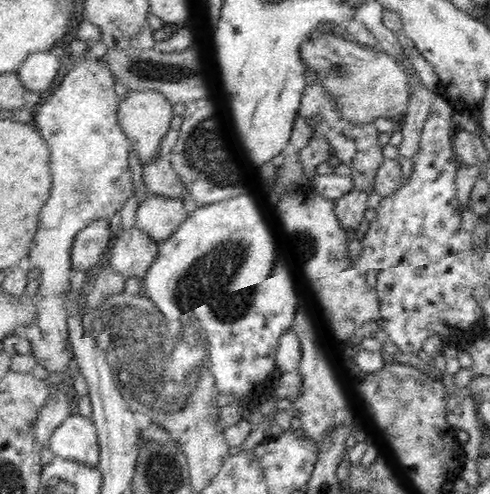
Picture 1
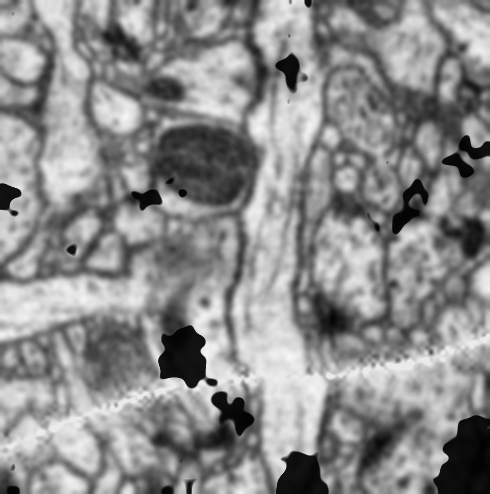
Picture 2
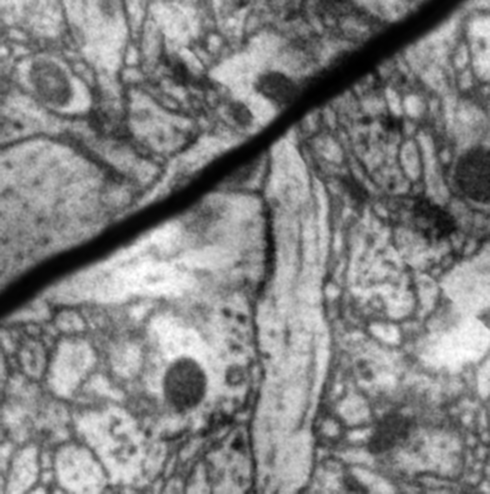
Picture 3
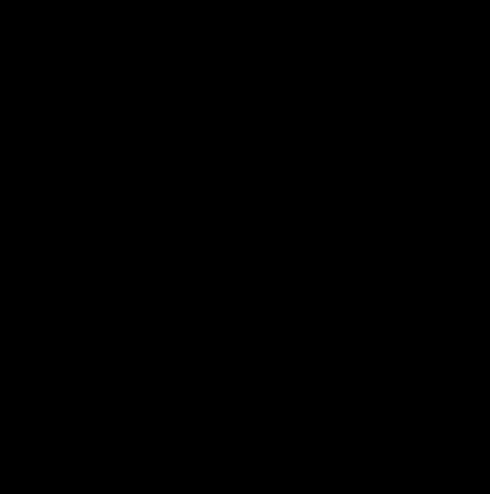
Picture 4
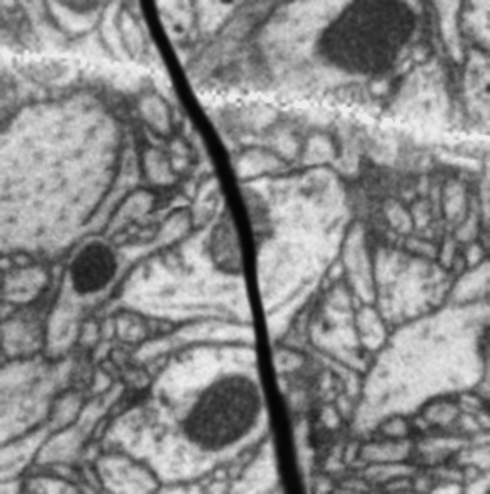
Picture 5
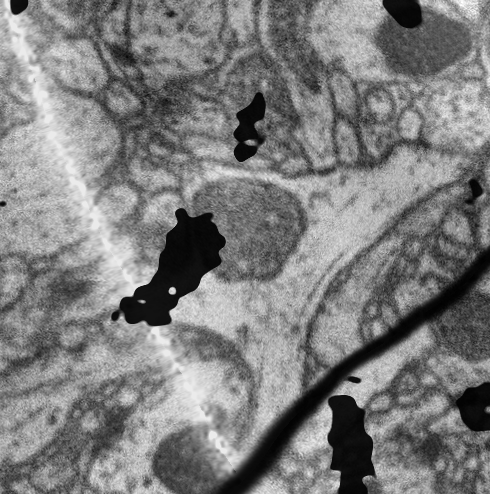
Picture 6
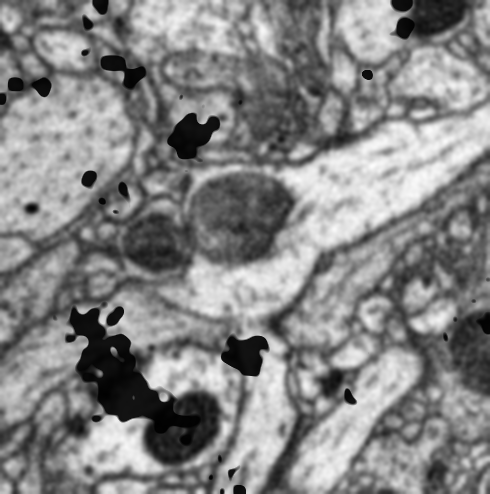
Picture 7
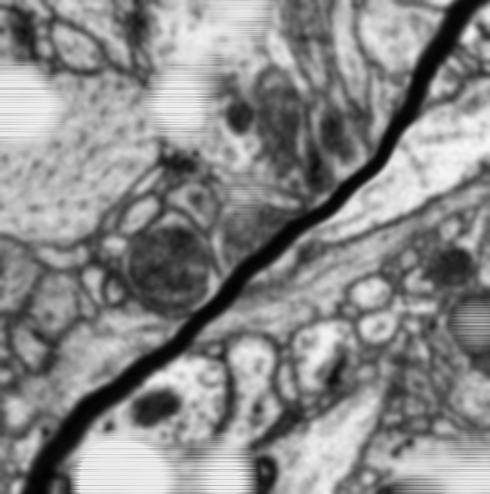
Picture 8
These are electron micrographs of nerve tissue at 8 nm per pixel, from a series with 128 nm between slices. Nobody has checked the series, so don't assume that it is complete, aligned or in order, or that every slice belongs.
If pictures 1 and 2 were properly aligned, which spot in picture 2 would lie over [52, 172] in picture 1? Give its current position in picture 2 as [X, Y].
[33, 170]

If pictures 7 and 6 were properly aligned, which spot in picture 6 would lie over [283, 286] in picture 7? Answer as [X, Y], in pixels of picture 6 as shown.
[300, 299]

